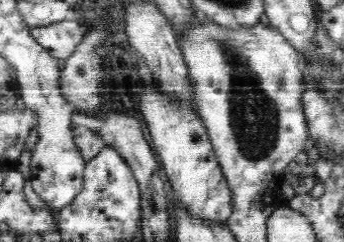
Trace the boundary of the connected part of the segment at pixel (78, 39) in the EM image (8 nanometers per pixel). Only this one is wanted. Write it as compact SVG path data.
M72 17L56 25L32 28L31 34L37 43L51 53L51 57L63 61L84 40L86 28L86 25Z

